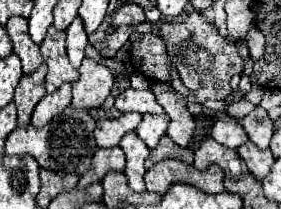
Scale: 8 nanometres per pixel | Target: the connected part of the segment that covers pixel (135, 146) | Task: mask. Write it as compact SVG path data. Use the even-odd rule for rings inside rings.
M131 131L127 133L119 147L125 151L125 157L127 157L127 167L125 167L125 177L127 177L127 183L133 191L141 193L145 191L145 183L143 183L143 175L145 175L145 159L149 155L149 147Z

